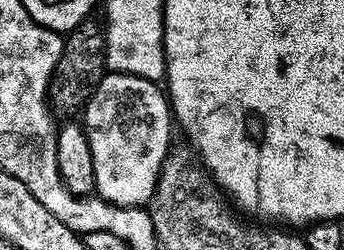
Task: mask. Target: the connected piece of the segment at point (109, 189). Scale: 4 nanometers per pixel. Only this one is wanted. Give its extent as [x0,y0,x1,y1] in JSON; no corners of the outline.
[81,73,173,207]

